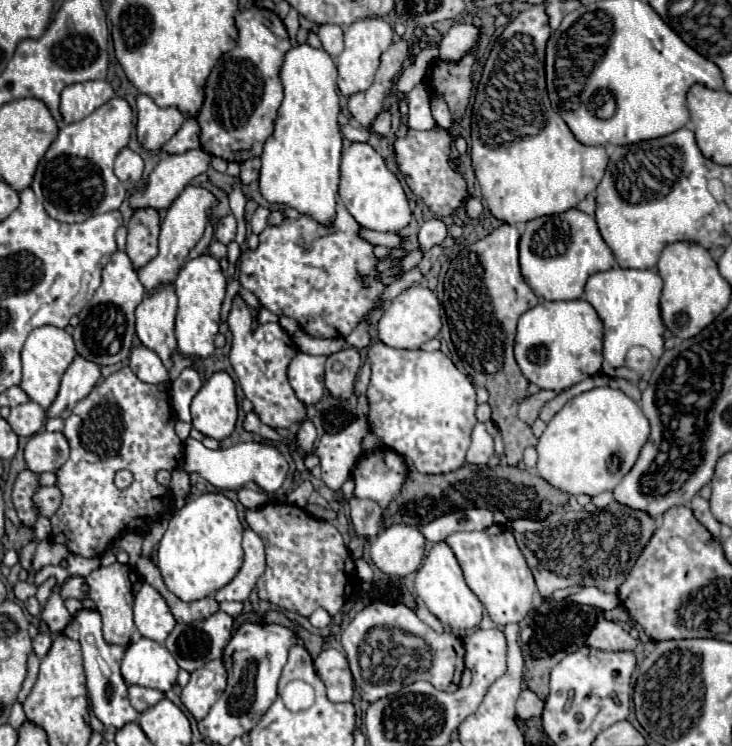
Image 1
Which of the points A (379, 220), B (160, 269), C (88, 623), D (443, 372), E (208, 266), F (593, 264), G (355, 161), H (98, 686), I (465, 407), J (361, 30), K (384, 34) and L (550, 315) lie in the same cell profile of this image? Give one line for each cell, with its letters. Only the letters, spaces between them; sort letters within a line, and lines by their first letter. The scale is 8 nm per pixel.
A G
B
C H
D I
E
F
J K
L

